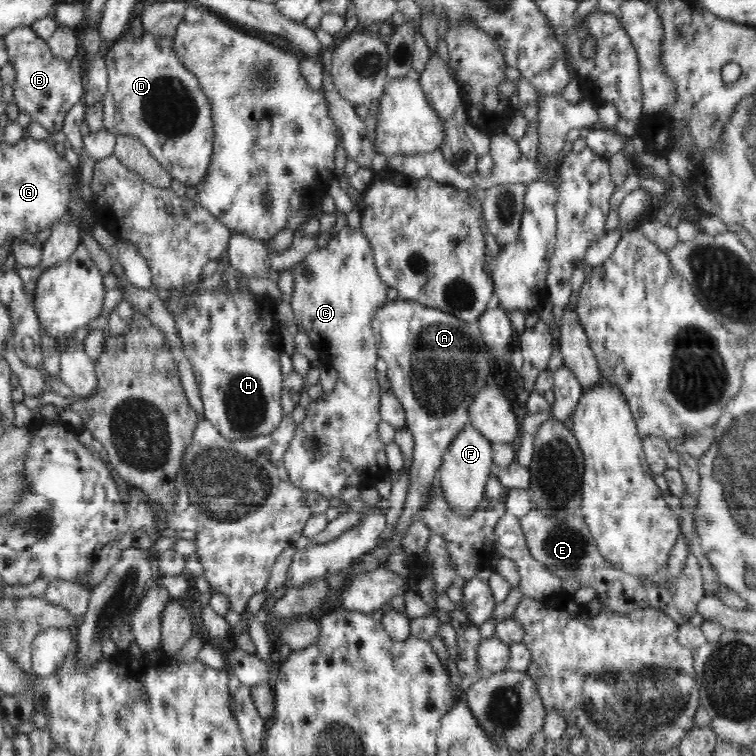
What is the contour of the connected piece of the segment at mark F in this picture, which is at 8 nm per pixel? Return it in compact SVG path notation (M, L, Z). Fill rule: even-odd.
M472 424L465 426L450 443L442 457L442 464L438 468L438 482L442 487L442 495L450 503L451 510L461 515L470 515L478 509L478 503L485 494L485 486L491 469L494 467L492 460L492 442L480 431L474 429Z

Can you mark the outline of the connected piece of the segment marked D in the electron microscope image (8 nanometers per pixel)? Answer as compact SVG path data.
M128 27L126 34L122 34L110 48L105 48L103 56L105 57L105 65L107 66L107 72L109 73L108 88L106 89L106 94L104 94L104 100L101 102L104 107L103 128L108 129L119 137L126 135L138 137L146 146L146 150L152 153L152 156L159 162L161 167L167 172L170 172L170 175L174 179L184 183L186 186L196 186L200 184L200 182L206 178L206 172L212 168L211 156L214 142L214 121L211 104L201 90L198 78L190 70L187 70L184 67L184 64L180 62L180 58L178 58L176 50L174 49L173 38L161 38L160 35L154 35L144 31L144 34L137 40L136 36L132 34L132 27Z

